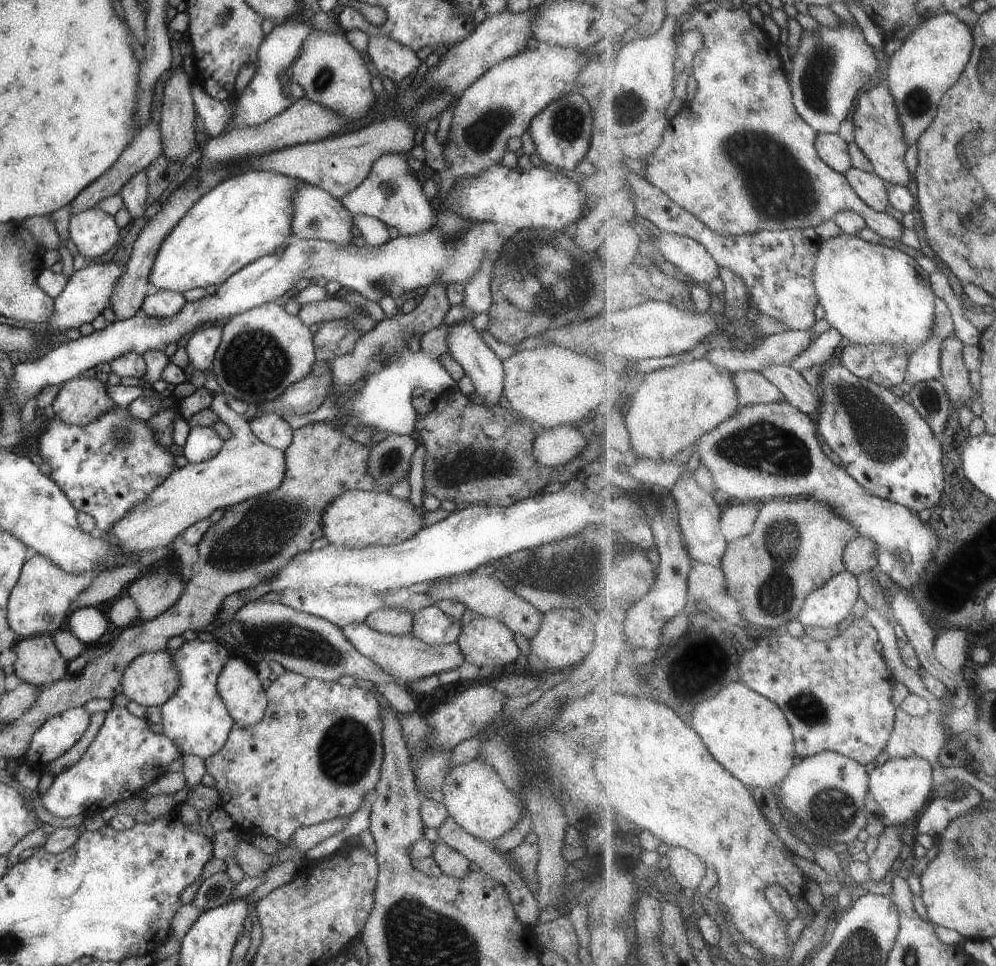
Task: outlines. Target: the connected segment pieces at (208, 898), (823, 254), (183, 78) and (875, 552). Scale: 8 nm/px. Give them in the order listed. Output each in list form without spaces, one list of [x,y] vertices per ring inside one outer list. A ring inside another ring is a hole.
[[[226,871],[212,874],[199,883],[189,903],[202,911],[212,909],[229,901],[233,885]]]
[[[841,232],[839,236],[828,241],[822,242],[817,258],[816,269],[814,270],[814,285],[820,296],[820,303],[824,306],[825,319],[830,326],[836,328],[851,343],[860,345],[895,345],[896,347],[904,347],[907,353],[913,354],[917,352],[926,342],[933,340],[935,336],[935,317],[936,317],[936,294],[932,287],[930,273],[925,270],[923,263],[920,263],[915,257],[911,257],[901,249],[893,249],[883,245],[871,244],[866,240],[847,233]]]
[[[180,68],[179,70],[171,70],[170,78],[165,82],[163,92],[161,92],[161,117],[158,125],[158,134],[162,144],[161,156],[167,158],[174,163],[181,163],[189,156],[189,152],[193,150],[193,128],[195,109],[189,92],[189,81],[193,80],[185,74]]]
[[[859,536],[848,544],[844,552],[847,570],[859,576],[877,569],[880,559],[880,548],[875,539]]]

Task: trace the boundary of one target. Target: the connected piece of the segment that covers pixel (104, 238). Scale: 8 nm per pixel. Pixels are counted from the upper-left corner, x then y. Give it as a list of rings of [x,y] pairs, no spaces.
[[[97,207],[71,215],[67,232],[67,240],[88,260],[107,252],[120,237],[114,216]]]

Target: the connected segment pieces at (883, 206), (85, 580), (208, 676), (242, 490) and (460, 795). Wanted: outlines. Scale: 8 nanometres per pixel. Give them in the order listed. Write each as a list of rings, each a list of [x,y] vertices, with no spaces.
[[[852,166],[844,175],[848,178],[851,186],[857,191],[857,194],[869,206],[882,213],[893,210],[892,207],[890,209],[887,208],[887,206],[891,206],[888,199],[888,189],[885,188],[885,182],[883,182],[883,179],[878,174],[874,172],[868,173]]]
[[[30,553],[22,564],[15,586],[7,599],[8,630],[13,631],[19,640],[33,635],[51,635],[61,628],[61,622],[68,614],[69,603],[90,583],[90,580],[93,580],[94,576],[97,576],[97,573],[106,570],[97,568],[80,575],[69,574],[55,566],[48,558]]]
[[[216,639],[186,641],[176,650],[167,650],[173,666],[178,670],[176,691],[160,706],[162,733],[185,755],[206,759],[215,754],[227,738],[233,719],[217,694],[216,680],[230,657]]]
[[[214,393],[209,409],[228,426],[233,436],[223,441],[214,457],[177,467],[143,502],[113,524],[107,533],[117,540],[124,553],[140,556],[143,551],[169,546],[190,524],[208,517],[215,509],[267,495],[280,485],[285,472],[284,452],[257,440],[245,417],[227,407],[226,397],[224,393]]]
[[[475,758],[455,765],[445,775],[440,791],[448,816],[466,833],[481,841],[494,843],[497,837],[510,831],[520,821],[520,798],[504,785],[496,770],[483,759]]]

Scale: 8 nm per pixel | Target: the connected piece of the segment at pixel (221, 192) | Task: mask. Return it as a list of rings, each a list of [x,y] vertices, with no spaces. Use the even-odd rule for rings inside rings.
[[[263,170],[243,171],[216,184],[189,207],[159,245],[148,276],[150,291],[168,290],[182,294],[191,288],[219,286],[246,264],[287,246],[292,240],[289,226],[292,196],[299,186],[300,182],[295,178]]]

